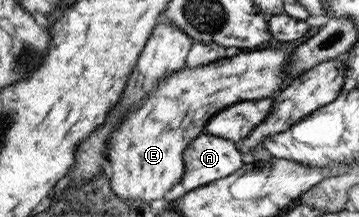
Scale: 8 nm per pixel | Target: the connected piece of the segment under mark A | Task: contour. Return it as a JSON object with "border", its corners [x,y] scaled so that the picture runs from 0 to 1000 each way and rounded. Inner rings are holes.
{"border":[[[563,613],[518,687],[513,737],[518,797],[507,853],[526,885],[646,811],[685,733],[657,654]]]}

